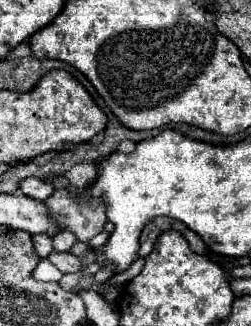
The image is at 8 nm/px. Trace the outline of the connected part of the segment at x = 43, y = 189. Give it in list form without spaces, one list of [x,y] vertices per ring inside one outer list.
[[[26,178],[20,182],[20,192],[30,198],[36,198],[36,200],[46,200],[48,196],[52,196],[54,186],[40,178]]]

